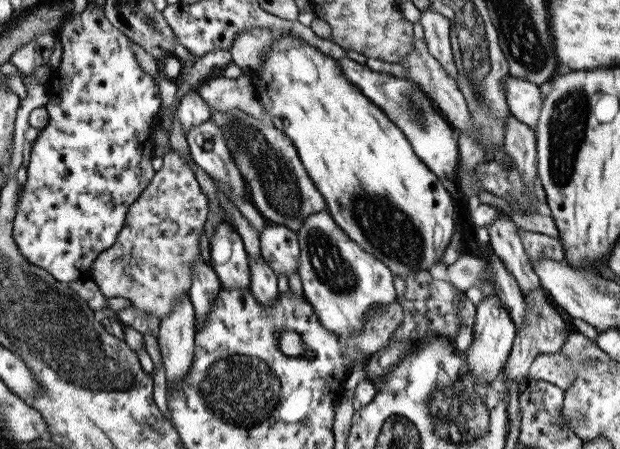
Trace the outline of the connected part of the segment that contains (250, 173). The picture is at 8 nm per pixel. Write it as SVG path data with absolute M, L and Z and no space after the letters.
M239 108L225 110L225 112L212 110L210 120L221 129L231 158L248 183L251 202L267 222L283 224L283 226L297 232L305 223L307 216L326 209L325 199L323 199L321 192L315 187L314 181L303 168L298 151L291 138L288 138L281 130L274 125L261 123L259 118L249 115Z

